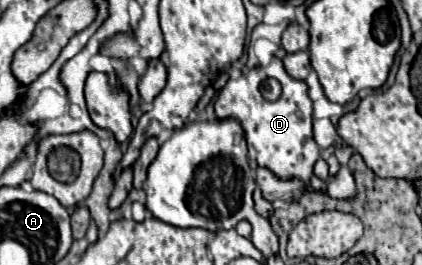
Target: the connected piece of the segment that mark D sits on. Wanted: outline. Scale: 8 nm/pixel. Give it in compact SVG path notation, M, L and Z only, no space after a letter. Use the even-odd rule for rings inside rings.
M274 57L266 67L254 67L238 79L228 81L216 97L214 111L218 119L234 119L242 125L248 143L248 163L252 169L266 167L282 179L298 177L306 183L310 181L314 175L314 163L320 159L320 147L316 147L312 137L312 99L308 97L308 85L304 81L294 81L278 57ZM268 77L278 79L282 85L282 95L276 101L262 97L260 85Z

